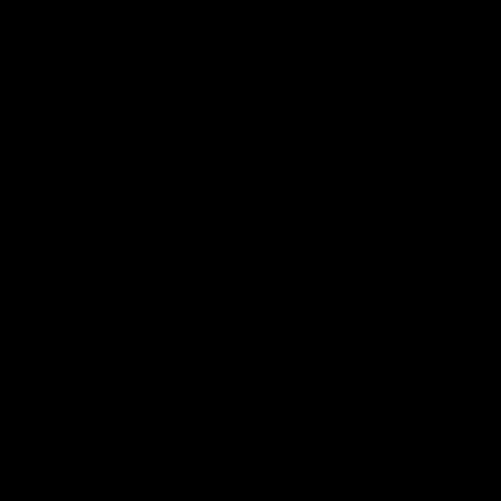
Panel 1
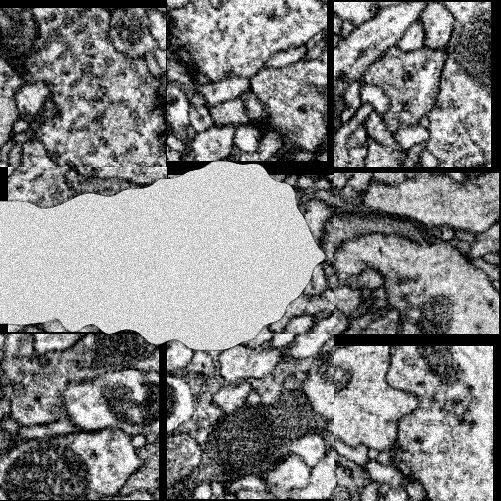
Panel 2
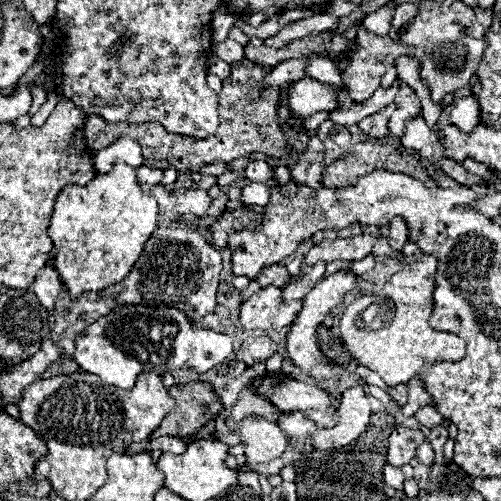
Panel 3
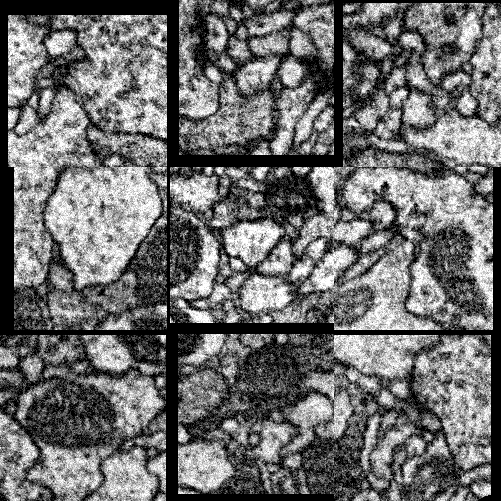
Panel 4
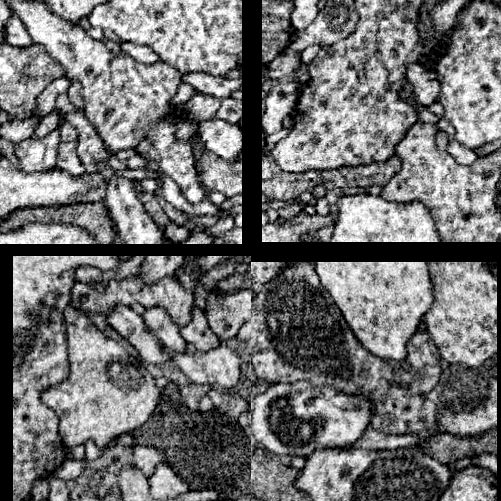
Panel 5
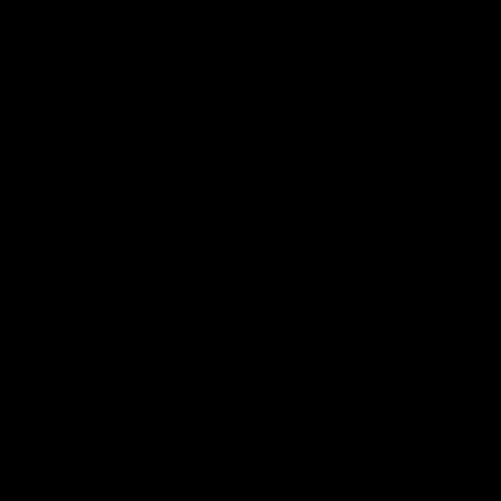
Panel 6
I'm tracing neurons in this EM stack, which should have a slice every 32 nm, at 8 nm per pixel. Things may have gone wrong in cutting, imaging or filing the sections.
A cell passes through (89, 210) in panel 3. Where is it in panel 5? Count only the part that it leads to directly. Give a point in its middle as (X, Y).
(376, 274)

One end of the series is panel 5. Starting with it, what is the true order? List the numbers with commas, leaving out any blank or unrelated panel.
5, 2, 4, 3

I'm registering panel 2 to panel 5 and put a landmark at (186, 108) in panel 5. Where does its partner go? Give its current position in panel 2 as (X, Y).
(244, 116)

